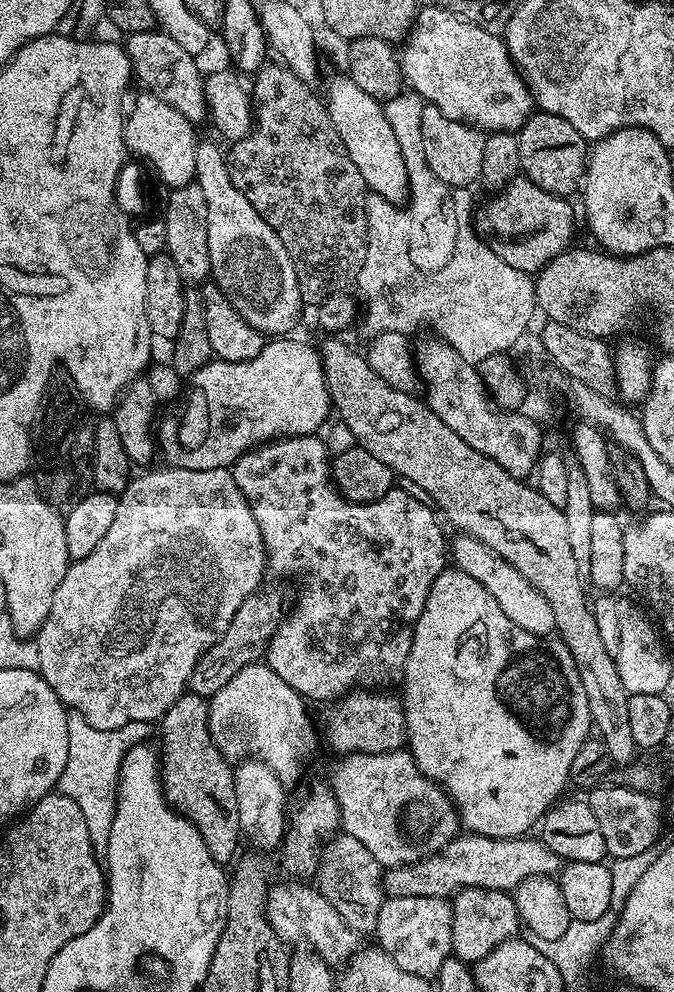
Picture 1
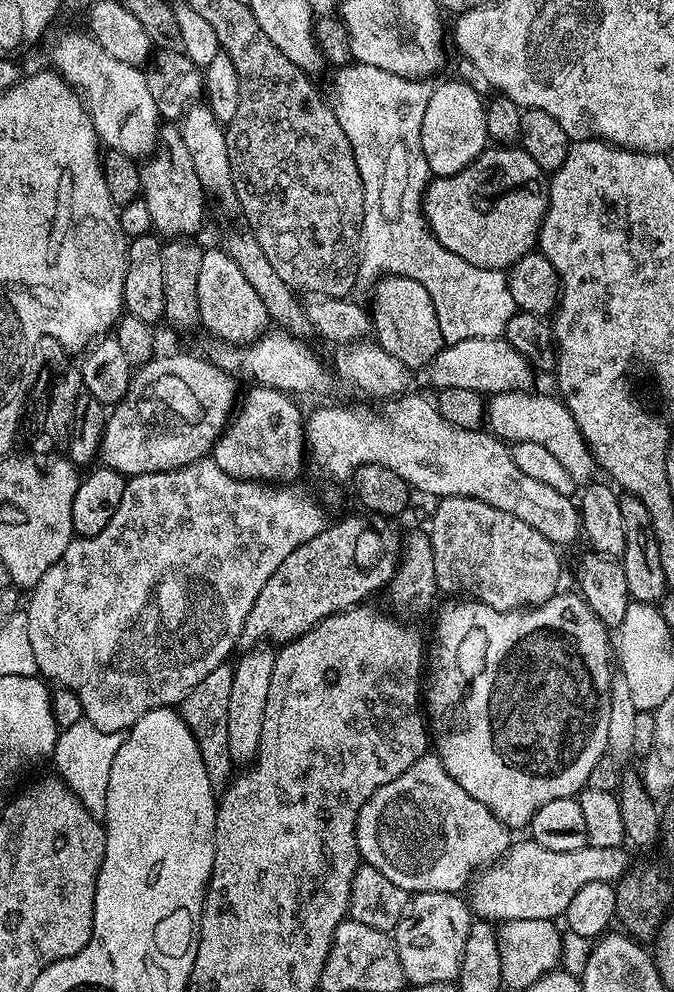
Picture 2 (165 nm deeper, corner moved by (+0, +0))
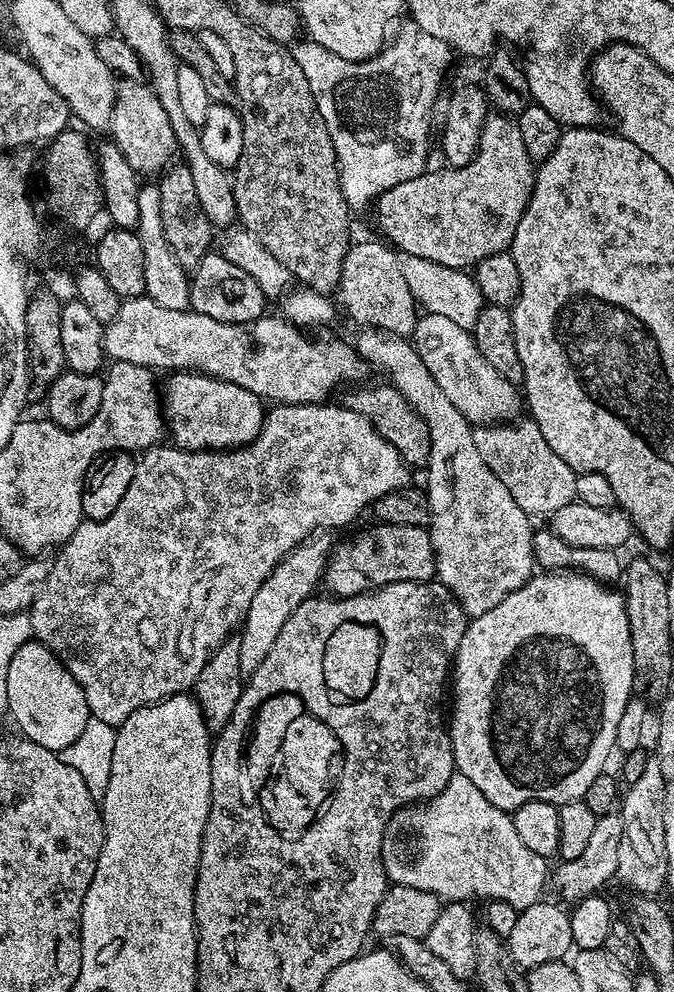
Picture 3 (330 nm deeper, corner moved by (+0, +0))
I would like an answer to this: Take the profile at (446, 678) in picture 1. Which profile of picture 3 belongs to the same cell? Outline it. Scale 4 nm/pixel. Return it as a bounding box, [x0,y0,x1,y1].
[448,570,638,814]

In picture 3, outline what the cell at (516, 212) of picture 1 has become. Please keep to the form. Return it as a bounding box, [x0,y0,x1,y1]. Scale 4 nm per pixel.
[376,114,534,270]

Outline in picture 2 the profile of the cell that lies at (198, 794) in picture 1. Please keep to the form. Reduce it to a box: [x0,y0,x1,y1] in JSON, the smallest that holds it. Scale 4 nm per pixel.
[178,662,234,786]

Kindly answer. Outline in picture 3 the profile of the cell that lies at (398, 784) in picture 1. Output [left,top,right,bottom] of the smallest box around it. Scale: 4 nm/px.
[380,774,550,910]

